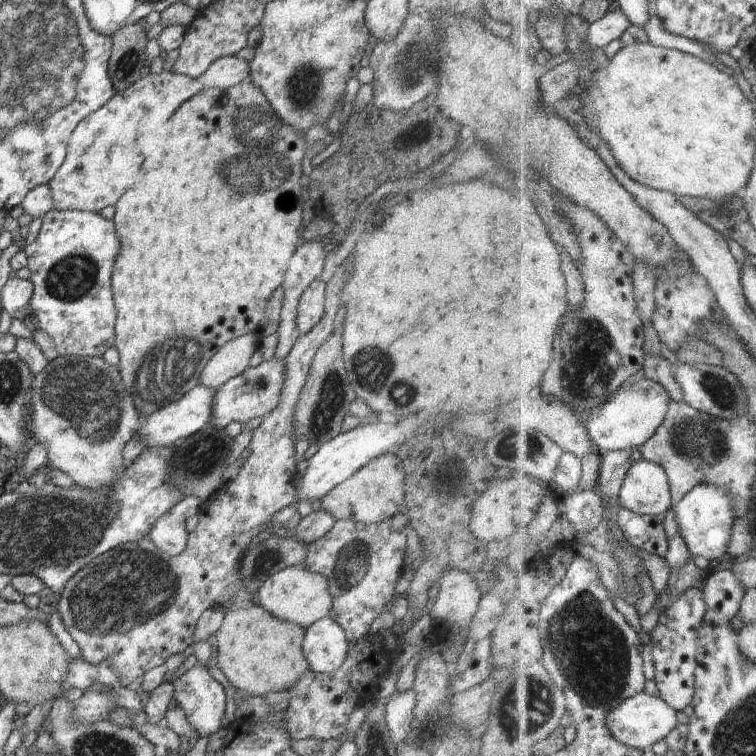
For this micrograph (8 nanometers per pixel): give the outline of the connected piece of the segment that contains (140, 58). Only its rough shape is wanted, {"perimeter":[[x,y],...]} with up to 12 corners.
{"perimeter":[[133,20],[112,35],[108,72],[116,91],[149,63],[147,32]]}

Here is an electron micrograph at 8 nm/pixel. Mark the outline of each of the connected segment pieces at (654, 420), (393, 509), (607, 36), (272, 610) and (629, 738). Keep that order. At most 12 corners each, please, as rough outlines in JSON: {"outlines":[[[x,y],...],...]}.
{"outlines":[[[645,377],[594,407],[586,422],[603,454],[640,449],[672,402]],[[382,453],[321,498],[335,519],[404,513],[404,463]],[[616,5],[585,26],[591,46],[604,49],[632,25]],[[288,567],[258,586],[256,604],[307,629],[329,616],[324,575]],[[644,691],[610,711],[619,741],[646,751],[681,720]]]}

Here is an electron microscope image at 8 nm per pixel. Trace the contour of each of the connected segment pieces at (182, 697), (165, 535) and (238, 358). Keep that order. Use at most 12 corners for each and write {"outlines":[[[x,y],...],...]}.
{"outlines":[[[199,663],[176,680],[198,738],[218,732],[225,682]],[[184,497],[153,524],[148,536],[163,553],[179,555],[196,516],[198,497]],[[260,337],[228,341],[202,369],[199,384],[219,389],[251,366]]]}

